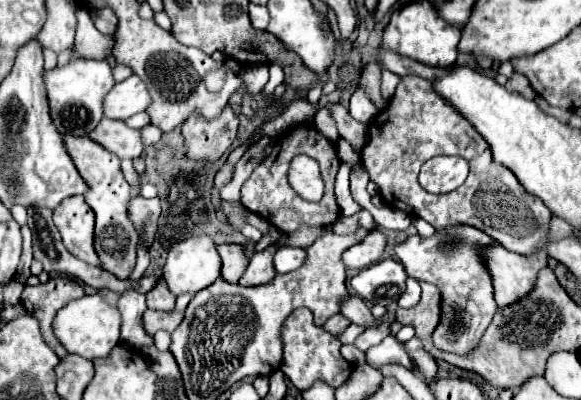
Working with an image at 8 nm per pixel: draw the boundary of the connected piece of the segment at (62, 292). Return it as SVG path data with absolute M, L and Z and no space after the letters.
M51 277L47 283L41 283L37 287L27 285L23 289L23 295L21 295L23 307L31 315L35 315L35 319L39 321L43 341L49 343L49 347L59 357L67 355L67 351L57 345L55 335L51 331L51 321L63 305L67 305L71 299L79 299L83 295L85 295L85 291L83 291L81 283L75 283L75 279L63 279L63 277Z

